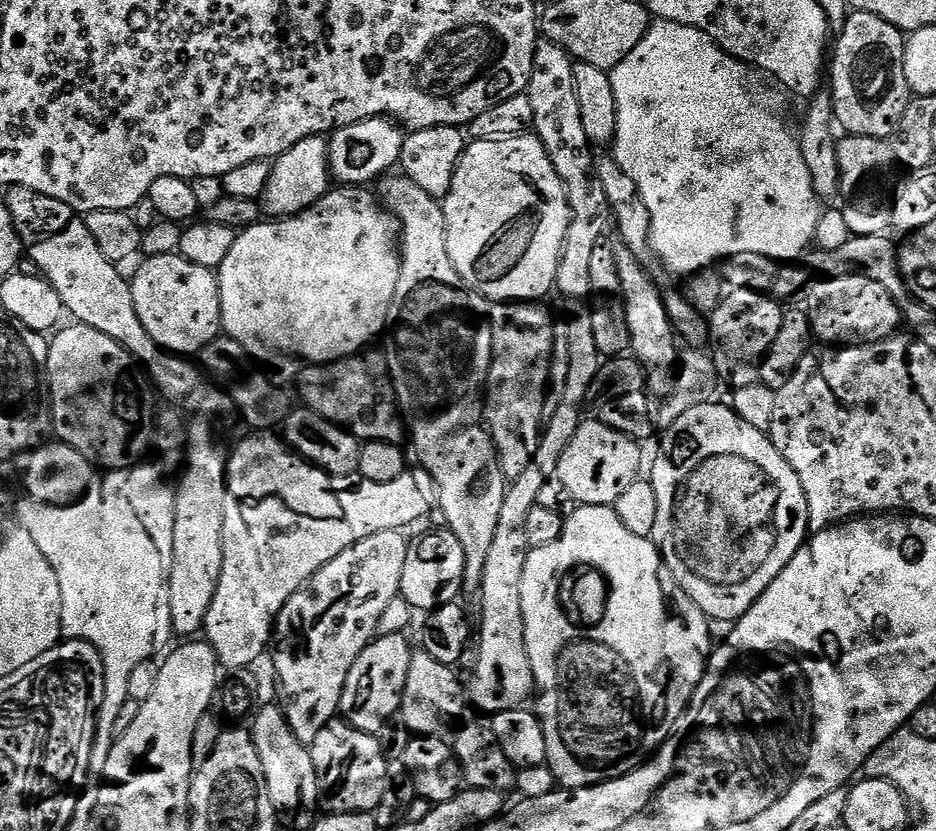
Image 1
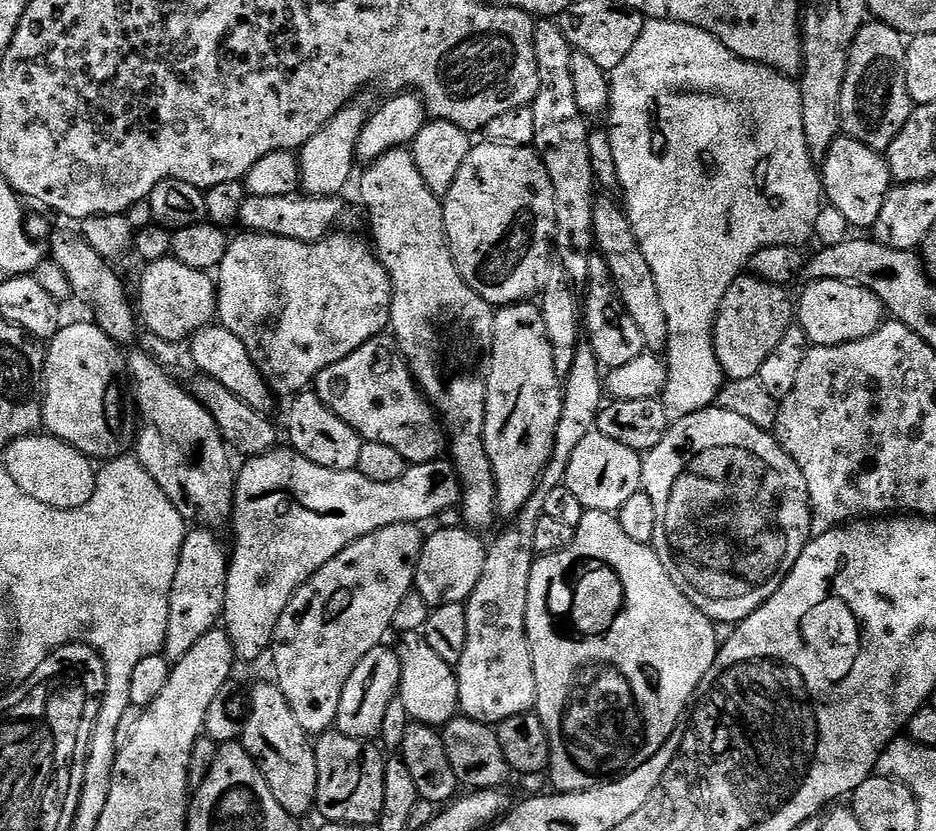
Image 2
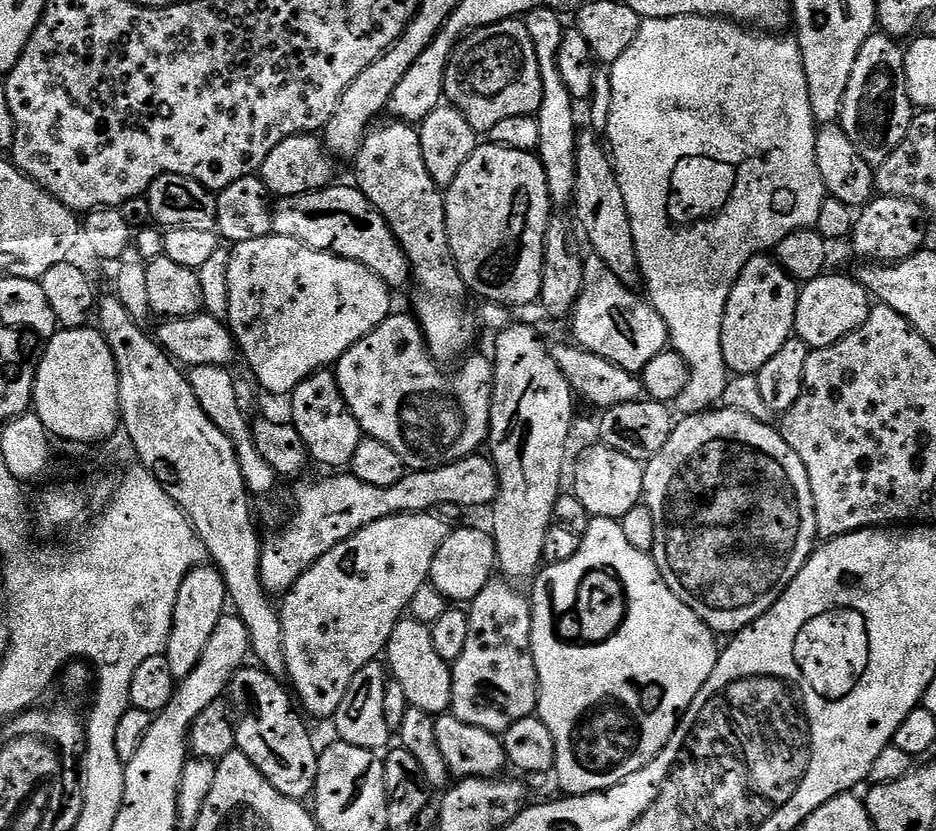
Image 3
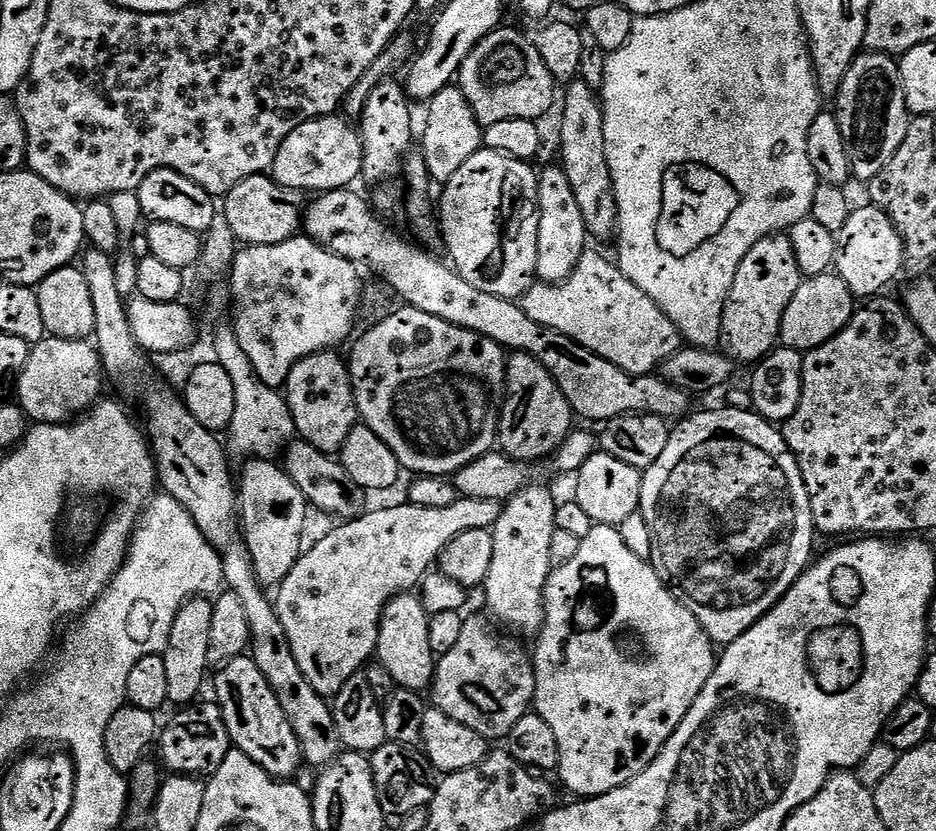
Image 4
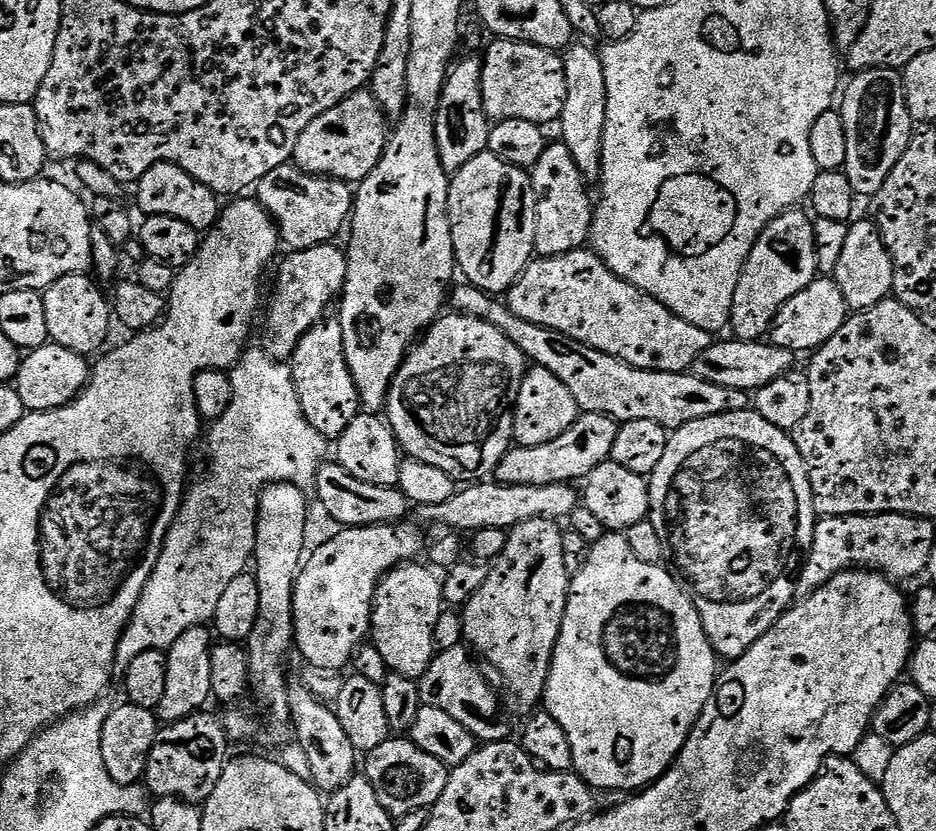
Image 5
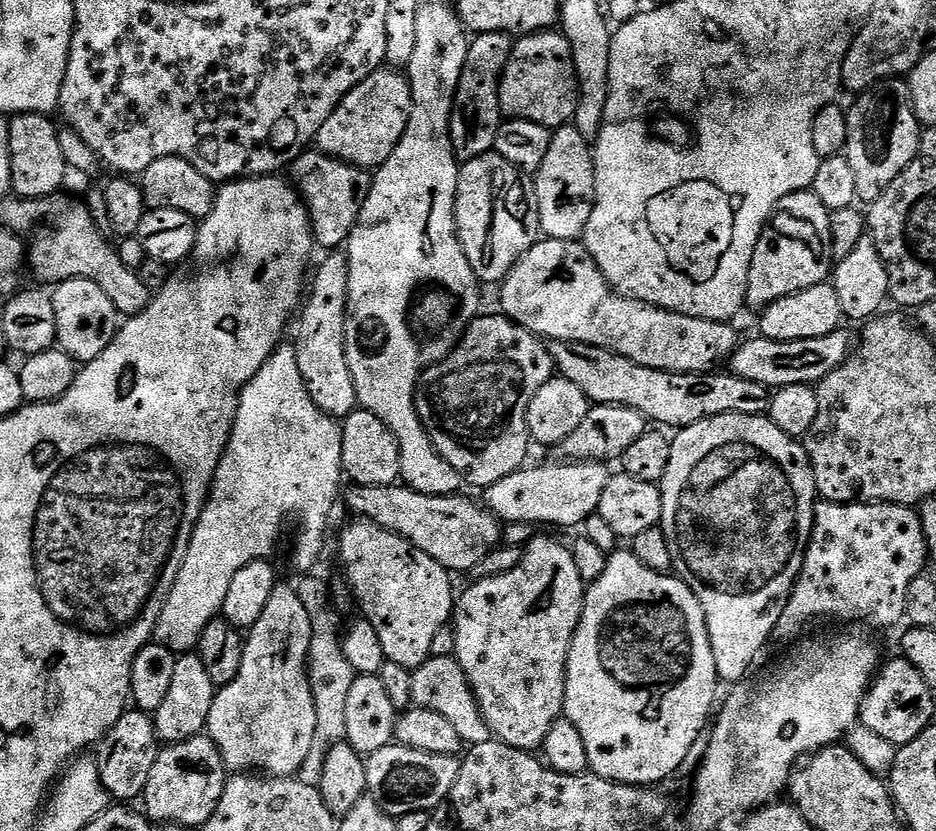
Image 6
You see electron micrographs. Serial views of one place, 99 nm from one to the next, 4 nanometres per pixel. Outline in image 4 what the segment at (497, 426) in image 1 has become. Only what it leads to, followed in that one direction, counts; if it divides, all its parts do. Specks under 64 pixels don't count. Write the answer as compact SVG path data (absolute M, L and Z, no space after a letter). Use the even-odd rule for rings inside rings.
M517 352L508 361L508 391L504 397L504 407L500 413L500 430L498 444L508 455L521 462L533 462L543 456L551 457L556 449L563 444L568 433L573 431L574 413L568 405L568 398L556 385L556 379L532 356ZM536 482L529 483L506 501L498 522L490 529L494 538L494 562L490 562L490 574L482 585L482 593L488 599L487 611L532 637L544 626L544 587L554 567L552 543L557 503L550 489L539 488Z

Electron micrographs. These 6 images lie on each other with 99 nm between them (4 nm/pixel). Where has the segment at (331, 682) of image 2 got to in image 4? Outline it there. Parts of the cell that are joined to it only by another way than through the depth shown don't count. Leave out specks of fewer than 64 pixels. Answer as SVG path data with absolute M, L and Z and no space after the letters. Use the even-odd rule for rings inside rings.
M469 496L441 508L401 502L393 508L369 510L363 516L341 523L341 528L326 533L313 548L311 545L278 586L280 593L274 596L276 613L286 629L286 638L290 638L290 650L294 650L294 658L298 658L298 666L302 674L306 674L310 686L322 697L335 698L350 677L357 675L373 659L385 606L396 596L419 589L420 581L433 571L444 547L458 538L458 534L466 534L466 530L492 529L501 509L501 501Z

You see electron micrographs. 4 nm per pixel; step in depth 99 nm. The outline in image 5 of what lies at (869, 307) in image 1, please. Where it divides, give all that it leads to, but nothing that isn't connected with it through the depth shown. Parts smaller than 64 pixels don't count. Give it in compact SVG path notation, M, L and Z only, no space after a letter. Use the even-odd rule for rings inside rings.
M817 278L810 286L806 286L806 290L802 290L802 294L794 294L794 298L790 298L790 302L786 302L782 310L778 310L772 323L771 343L797 354L815 353L824 343L834 338L849 315L848 303L835 279Z

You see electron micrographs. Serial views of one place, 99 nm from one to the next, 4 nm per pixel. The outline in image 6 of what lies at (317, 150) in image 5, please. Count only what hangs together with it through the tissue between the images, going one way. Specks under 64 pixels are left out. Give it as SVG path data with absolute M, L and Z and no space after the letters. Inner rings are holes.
M381 66L358 82L350 94L340 100L340 105L326 118L318 130L314 144L319 151L335 160L353 164L356 168L375 170L394 154L394 146L406 130L408 115L412 109L412 91L403 71Z

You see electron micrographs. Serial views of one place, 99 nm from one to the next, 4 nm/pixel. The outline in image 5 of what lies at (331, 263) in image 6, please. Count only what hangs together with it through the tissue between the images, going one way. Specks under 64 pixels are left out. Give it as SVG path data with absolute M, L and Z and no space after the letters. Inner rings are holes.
M325 319L310 329L296 347L296 353L291 358L290 367L294 386L298 390L298 402L302 402L302 410L308 421L314 426L314 430L318 430L326 438L339 438L346 430L346 426L350 426L350 422L354 422L354 418L359 416L362 411L358 386L350 374L350 366L346 362L344 335L339 319Z

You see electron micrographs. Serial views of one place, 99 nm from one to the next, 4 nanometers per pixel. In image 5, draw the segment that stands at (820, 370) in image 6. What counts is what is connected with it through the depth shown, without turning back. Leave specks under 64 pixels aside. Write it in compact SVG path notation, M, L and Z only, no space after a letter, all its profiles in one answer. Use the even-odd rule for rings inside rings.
M717 339L692 363L692 375L706 382L714 382L714 386L726 386L755 394L762 386L766 386L766 382L774 382L774 378L793 371L795 364L792 363L798 360L797 353L771 342L727 339Z

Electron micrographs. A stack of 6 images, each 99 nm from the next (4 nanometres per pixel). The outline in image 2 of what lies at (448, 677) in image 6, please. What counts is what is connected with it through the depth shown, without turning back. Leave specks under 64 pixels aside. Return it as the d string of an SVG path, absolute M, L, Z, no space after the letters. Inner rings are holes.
M581 342L578 346L574 366L570 366L570 374L563 377L562 387L562 418L558 418L558 434L554 434L550 462L546 462L540 483L536 485L535 494L528 499L527 506L493 544L487 545L482 578L478 578L478 586L474 586L466 601L466 651L462 653L462 662L455 665L454 671L460 712L483 724L495 726L506 718L514 718L514 714L531 712L536 707L534 662L526 630L526 606L534 559L532 539L546 494L550 494L554 486L564 483L574 450L578 450L582 438L595 429L598 414L606 403L602 365L591 344Z

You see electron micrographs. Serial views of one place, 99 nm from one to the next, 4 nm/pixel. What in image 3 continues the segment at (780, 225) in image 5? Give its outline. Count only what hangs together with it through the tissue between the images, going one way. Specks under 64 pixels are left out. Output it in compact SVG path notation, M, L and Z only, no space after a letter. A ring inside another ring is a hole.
M761 254L750 258L738 274L738 282L730 290L730 298L726 302L724 311L720 317L722 322L722 358L726 358L726 366L729 373L740 376L755 377L757 372L786 346L788 340L793 339L796 326L796 311L798 310L798 298L800 288L797 281L784 269L775 258L768 254Z

